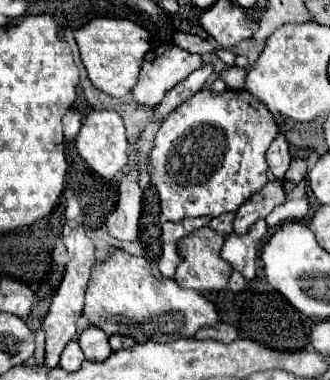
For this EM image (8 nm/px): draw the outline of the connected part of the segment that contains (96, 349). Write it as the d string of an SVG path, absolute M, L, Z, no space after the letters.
M87 326L81 332L79 346L83 348L85 358L93 360L93 362L103 362L111 354L111 346L109 346L107 334L97 326Z

